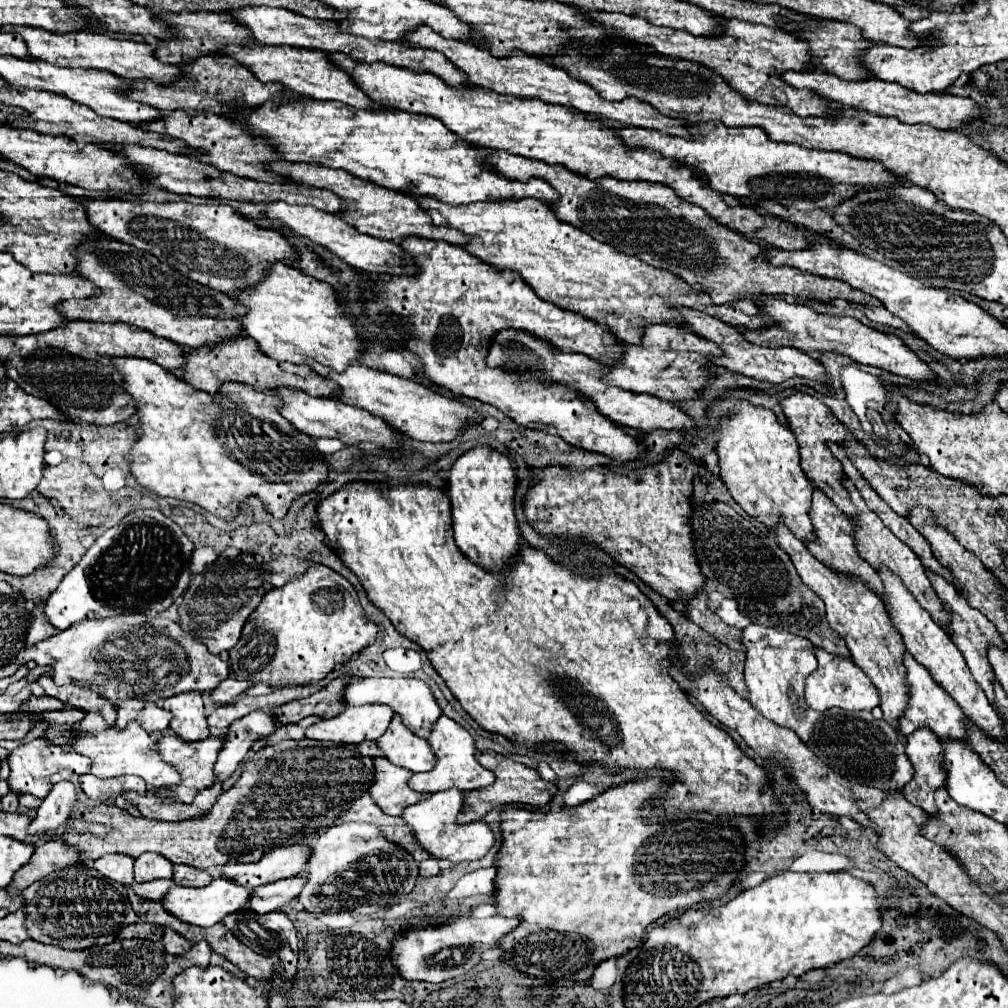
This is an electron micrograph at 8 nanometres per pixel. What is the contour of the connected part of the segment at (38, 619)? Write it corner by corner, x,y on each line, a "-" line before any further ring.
42,598
42,600
34,606
34,610
32,610
32,614
34,614
34,624
30,626
30,632
28,632
28,638
26,638
28,644
36,644
36,642
52,636
54,632
58,632
58,630
54,630
54,628
48,624
48,620
46,620
44,614
42,614
42,612
44,612
44,602
46,602
46,598

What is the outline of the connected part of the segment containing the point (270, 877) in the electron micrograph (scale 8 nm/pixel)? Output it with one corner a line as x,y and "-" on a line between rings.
280,846
262,856
262,860
252,864
236,864
228,862
224,866
212,868
212,876
224,876
230,880
236,880
242,886
248,886
250,890
262,884
270,884
282,878
292,878
304,872
304,866
308,864
308,858
312,856
310,846

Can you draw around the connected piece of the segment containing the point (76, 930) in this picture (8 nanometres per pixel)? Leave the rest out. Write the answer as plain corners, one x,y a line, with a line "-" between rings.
76,864
48,874
24,890
24,912
28,916
30,938
54,944
58,938
84,938
84,936
110,936
118,934
124,926
140,922
132,910
126,888
110,878
104,878
86,864

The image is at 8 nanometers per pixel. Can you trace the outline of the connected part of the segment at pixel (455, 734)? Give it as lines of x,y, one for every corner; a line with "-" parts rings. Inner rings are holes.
440,716
438,722
432,726
432,734
428,738
434,754
438,756
436,768
430,772
422,772
422,774
414,774
408,784
418,790
418,792
440,792
440,790
450,790
450,788
458,788
458,790
476,790
482,786
488,786
496,780
496,776
480,766
480,762
476,760
476,748
474,748
474,738
468,730
464,730
460,724
456,724
452,718
448,716

